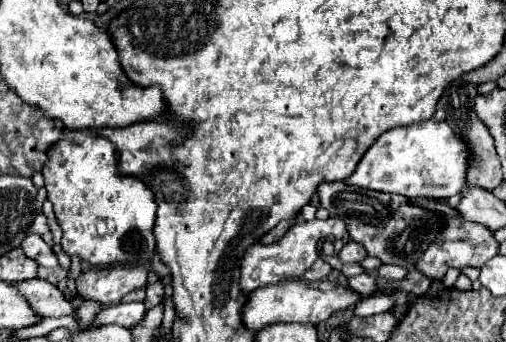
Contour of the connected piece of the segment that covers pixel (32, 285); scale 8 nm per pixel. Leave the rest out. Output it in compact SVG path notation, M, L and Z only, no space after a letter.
M39 278L33 280L25 280L21 284L17 284L19 292L27 296L31 308L41 314L41 316L75 316L75 308L73 304L63 296L63 292Z

